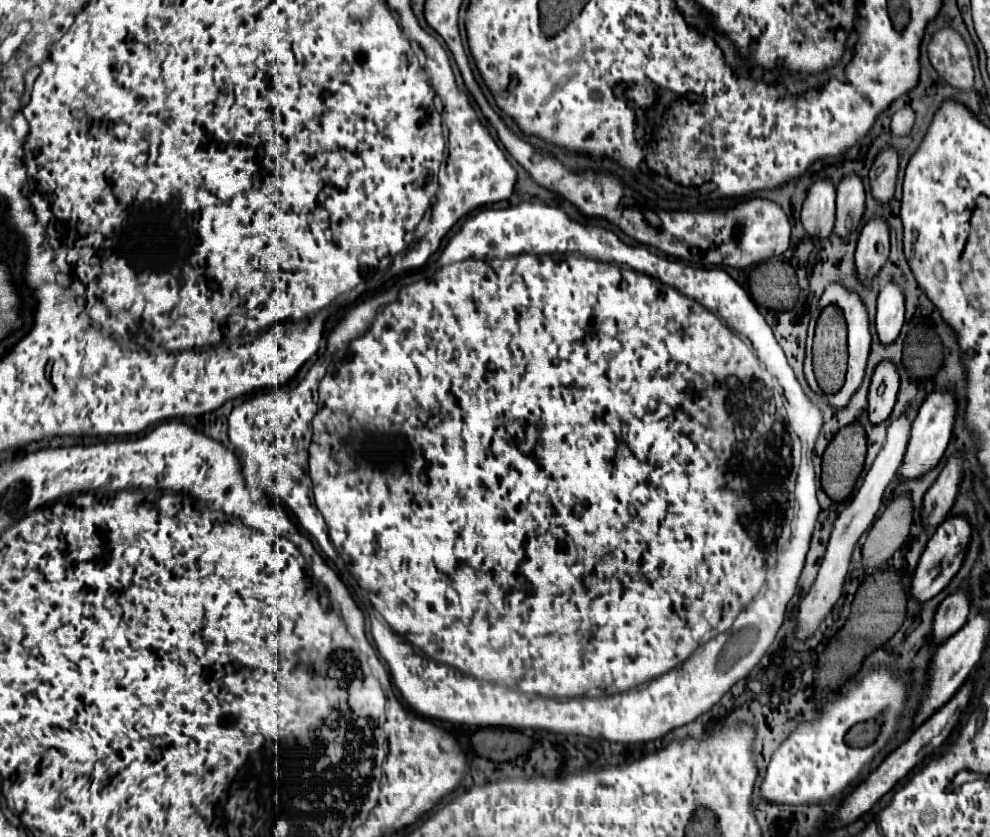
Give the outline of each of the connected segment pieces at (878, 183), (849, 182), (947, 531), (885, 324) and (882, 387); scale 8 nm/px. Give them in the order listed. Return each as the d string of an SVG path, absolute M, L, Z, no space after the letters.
M883 149L879 157L875 159L869 179L871 179L871 193L875 201L879 203L889 203L895 193L895 181L897 181L897 169L899 169L899 159L895 149Z
M859 175L843 177L837 185L837 221L835 235L847 237L853 233L865 211L865 191Z
M951 515L945 519L945 523L941 523L937 527L937 531L933 533L933 537L927 543L927 549L921 555L921 561L919 561L915 575L913 575L913 581L911 581L911 595L919 603L933 599L937 593L941 593L949 585L949 581L959 571L963 557L967 553L969 535L971 535L971 529L969 529L969 523L963 515Z
M887 283L877 299L877 317L875 317L875 327L877 327L877 337L881 345L891 345L905 323L905 297L899 285Z
M889 361L879 363L879 367L873 373L871 387L869 387L869 421L871 423L883 423L889 419L895 399L899 391L899 373L897 367Z

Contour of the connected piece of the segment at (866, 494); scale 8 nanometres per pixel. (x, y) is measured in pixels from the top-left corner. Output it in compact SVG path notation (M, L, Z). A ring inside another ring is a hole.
M905 415L901 419L891 421L891 425L887 429L887 443L885 443L883 451L877 455L875 463L867 471L867 475L863 479L863 485L855 491L855 495L849 499L849 503L839 511L839 515L837 515L837 519L833 523L831 539L827 543L827 551L825 551L823 561L821 561L819 575L817 575L813 587L809 589L809 593L801 599L801 603L797 607L797 621L795 621L795 639L797 641L811 639L815 629L819 627L819 623L831 613L833 605L841 597L843 583L845 583L849 563L851 563L851 553L853 553L859 537L869 529L871 521L875 519L875 513L879 511L879 505L881 505L881 499L883 499L883 493L885 493L887 485L891 483L891 479L897 475L897 471L901 467L901 459L903 459L905 449L907 449L909 431L911 431L911 421Z

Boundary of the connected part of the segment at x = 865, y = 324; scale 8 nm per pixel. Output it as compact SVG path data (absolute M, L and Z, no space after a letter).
M831 283L831 287L827 287L827 291L823 293L821 301L819 301L819 311L823 311L827 305L837 305L843 313L847 324L847 343L848 343L848 362L843 391L839 391L839 395L835 395L835 399L827 399L827 403L833 409L843 409L849 399L855 395L855 391L861 387L863 383L863 375L865 375L865 365L867 365L867 355L869 355L869 347L871 347L871 333L869 333L869 319L867 319L867 309L861 303L859 295L847 291L843 285Z

